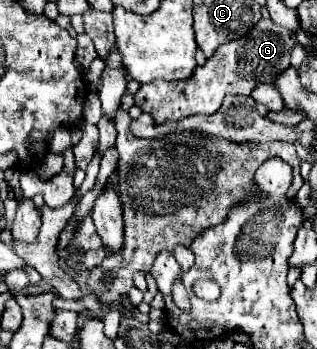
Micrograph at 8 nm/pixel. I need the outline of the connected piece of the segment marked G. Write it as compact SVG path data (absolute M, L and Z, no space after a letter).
M262 19L244 39L234 39L232 43L220 45L206 65L196 67L190 79L184 81L152 81L142 85L134 99L136 105L154 117L156 125L166 121L182 121L190 115L212 115L220 109L226 95L250 95L256 83L272 83L284 67L290 67L290 51L296 45L294 35L272 23L272 19Z

